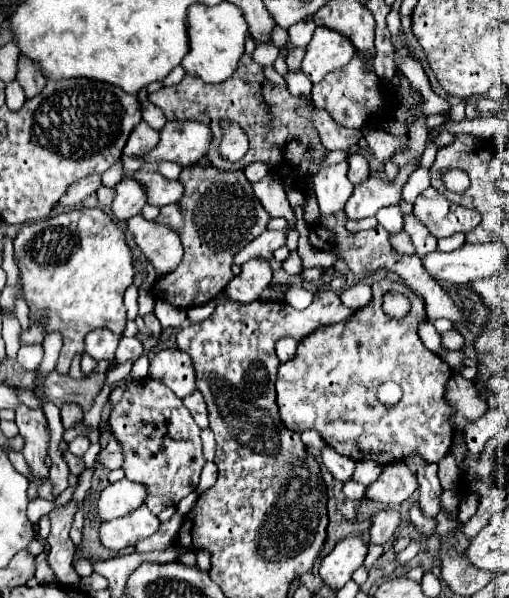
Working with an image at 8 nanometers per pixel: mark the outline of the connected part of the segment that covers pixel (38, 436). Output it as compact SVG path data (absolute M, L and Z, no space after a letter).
M18 409L16 411L16 425L26 439L26 445L22 449L26 463L32 473L32 481L28 485L28 499L38 499L38 489L48 479L48 467L44 459L48 457L48 445L50 445L50 429L44 413L40 409Z

